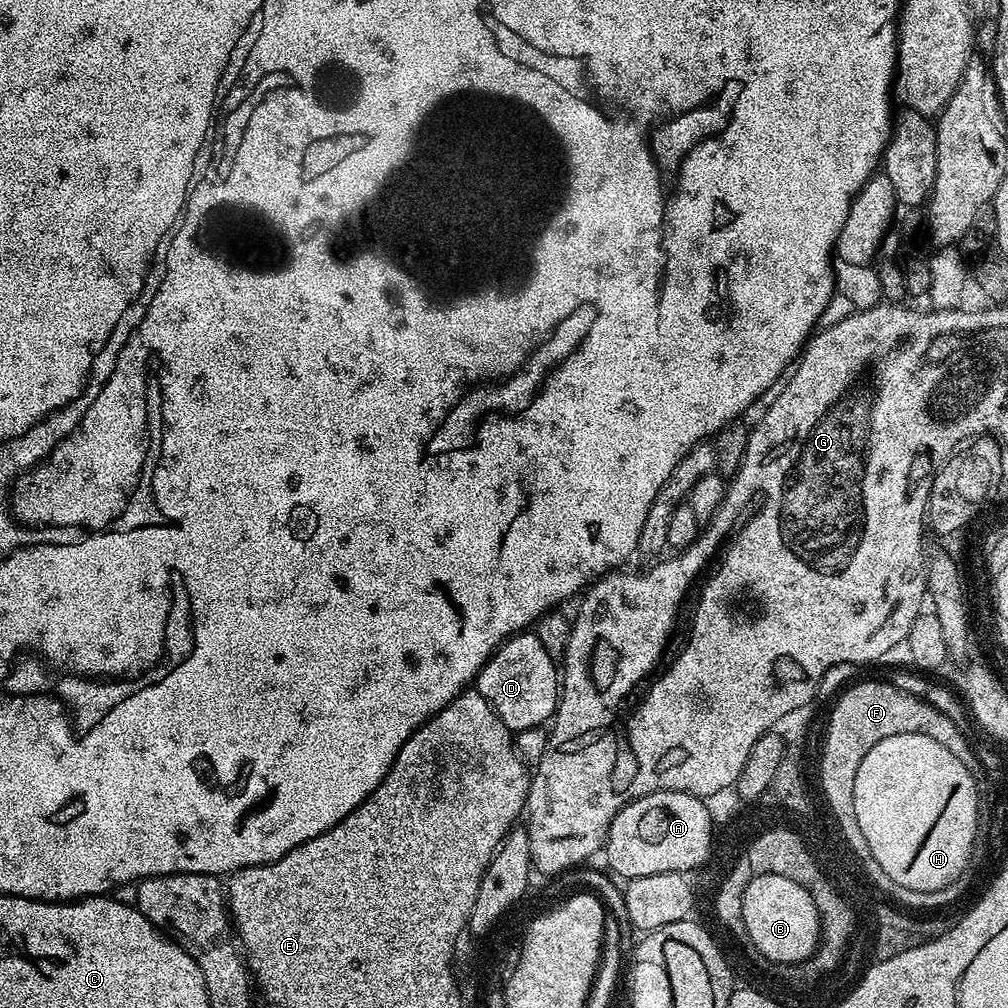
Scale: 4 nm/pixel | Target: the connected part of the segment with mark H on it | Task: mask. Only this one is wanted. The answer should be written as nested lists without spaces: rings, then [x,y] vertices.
[[[894,734],[890,738],[882,738],[882,742],[878,742],[878,746],[874,746],[866,754],[866,758],[862,758],[862,766],[858,766],[858,774],[854,778],[854,814],[858,814],[862,838],[866,838],[866,843],[870,846],[875,861],[878,862],[879,871],[889,875],[898,886],[906,890],[928,892],[942,890],[950,886],[969,867],[972,848],[975,845],[976,820],[979,818],[976,796],[977,784],[970,770],[966,770],[966,766],[962,766],[962,762],[958,762],[958,758],[954,758],[954,754],[950,754],[950,750],[942,746],[942,742],[934,742],[934,738],[926,738],[922,734]]]

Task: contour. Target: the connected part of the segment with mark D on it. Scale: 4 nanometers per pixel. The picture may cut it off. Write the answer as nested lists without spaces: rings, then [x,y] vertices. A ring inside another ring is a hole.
[[[525,630],[500,643],[496,653],[476,675],[474,691],[490,702],[494,714],[498,714],[509,732],[515,734],[547,725],[551,721],[560,703],[562,680],[558,675],[557,661],[546,652],[535,631]]]

